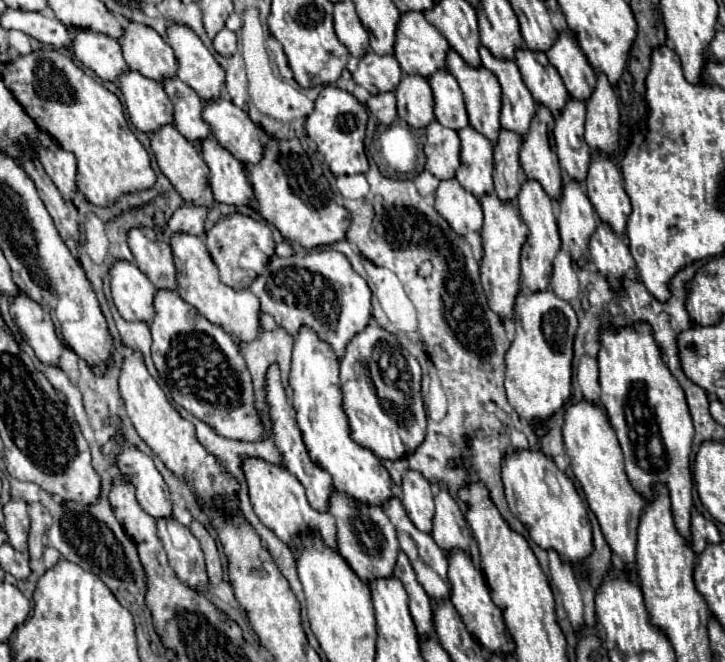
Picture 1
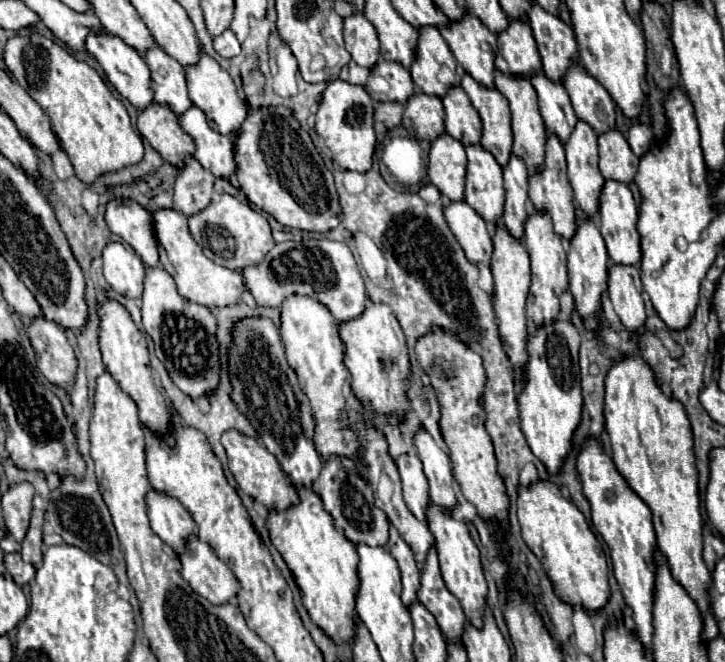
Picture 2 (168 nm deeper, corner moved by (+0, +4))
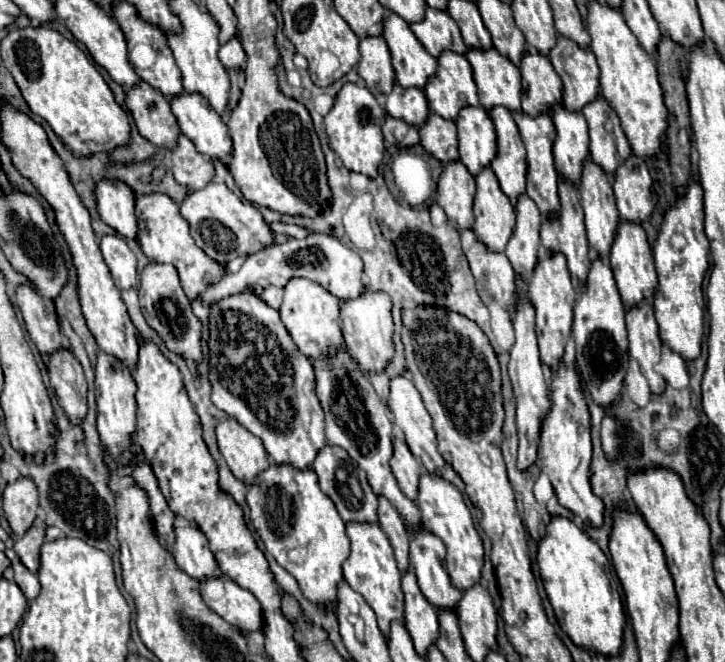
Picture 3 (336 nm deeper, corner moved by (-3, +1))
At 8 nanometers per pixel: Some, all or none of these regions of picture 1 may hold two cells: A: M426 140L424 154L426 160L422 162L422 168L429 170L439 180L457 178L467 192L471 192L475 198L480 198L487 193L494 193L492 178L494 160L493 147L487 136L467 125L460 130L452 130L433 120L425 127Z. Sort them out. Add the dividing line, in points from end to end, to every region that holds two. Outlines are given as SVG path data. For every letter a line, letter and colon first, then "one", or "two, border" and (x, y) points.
A: two, border (456, 130), (459, 139), (459, 165), (455, 169), (454, 177)

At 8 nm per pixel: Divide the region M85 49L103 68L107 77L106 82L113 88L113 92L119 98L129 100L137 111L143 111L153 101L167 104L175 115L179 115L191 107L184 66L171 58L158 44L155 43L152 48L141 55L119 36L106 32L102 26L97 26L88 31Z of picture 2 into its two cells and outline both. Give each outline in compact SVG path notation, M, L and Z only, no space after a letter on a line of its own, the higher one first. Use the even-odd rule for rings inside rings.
M97 26L88 31L85 49L89 55L95 57L103 68L107 77L106 82L109 83L119 98L129 100L137 108L137 111L143 111L148 104L154 101L154 92L151 88L151 71L145 63L145 59L135 48L127 45L119 36L106 32L102 26Z
M156 43L142 57L151 71L153 100L167 104L175 115L188 110L192 103L188 95L184 66Z

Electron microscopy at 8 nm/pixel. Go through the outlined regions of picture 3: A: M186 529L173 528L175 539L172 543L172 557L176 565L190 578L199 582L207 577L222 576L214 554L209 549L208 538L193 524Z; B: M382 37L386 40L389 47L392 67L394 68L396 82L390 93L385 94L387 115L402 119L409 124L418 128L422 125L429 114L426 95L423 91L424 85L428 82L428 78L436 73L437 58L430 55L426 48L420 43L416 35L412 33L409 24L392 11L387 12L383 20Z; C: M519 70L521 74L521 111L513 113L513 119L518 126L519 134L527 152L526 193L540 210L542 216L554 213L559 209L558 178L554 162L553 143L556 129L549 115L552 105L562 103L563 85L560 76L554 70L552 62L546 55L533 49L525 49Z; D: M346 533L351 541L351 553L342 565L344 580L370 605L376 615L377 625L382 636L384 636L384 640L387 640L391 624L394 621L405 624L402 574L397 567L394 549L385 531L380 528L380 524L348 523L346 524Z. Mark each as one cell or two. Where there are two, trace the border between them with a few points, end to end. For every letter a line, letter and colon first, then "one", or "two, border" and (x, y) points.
A: one
B: two, border (396, 82), (404, 87), (418, 86), (422, 89)
C: two, border (521, 110), (532, 116), (540, 112), (548, 112)
D: one

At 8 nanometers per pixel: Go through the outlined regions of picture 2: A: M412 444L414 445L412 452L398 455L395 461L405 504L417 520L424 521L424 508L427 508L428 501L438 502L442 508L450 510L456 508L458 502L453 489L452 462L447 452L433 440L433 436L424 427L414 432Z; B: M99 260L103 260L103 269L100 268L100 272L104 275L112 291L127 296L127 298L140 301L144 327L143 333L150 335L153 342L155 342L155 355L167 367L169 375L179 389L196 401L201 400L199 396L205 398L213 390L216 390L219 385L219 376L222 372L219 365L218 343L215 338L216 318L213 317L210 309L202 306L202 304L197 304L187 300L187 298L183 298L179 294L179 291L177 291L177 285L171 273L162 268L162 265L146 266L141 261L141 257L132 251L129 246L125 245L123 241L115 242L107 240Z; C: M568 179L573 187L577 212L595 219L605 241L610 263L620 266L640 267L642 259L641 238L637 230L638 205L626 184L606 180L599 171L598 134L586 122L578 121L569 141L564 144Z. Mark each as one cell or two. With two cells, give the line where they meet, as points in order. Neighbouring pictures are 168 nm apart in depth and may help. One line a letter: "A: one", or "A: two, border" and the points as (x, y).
A: two, border (415, 448), (427, 481), (430, 500)
B: two, border (146, 266), (144, 268), (143, 288), (139, 299)
C: two, border (605, 181), (599, 196), (596, 218)

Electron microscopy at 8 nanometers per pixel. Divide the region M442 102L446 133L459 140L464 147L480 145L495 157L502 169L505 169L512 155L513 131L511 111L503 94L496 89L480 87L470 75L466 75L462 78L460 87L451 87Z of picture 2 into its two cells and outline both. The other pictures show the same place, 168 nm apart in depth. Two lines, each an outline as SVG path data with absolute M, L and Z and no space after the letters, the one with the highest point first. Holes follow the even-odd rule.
M470 75L462 78L460 87L481 117L483 129L480 146L505 169L513 150L512 115L507 99L499 90L480 87Z
M451 87L442 99L446 133L464 147L481 145L483 124L479 112L461 87Z

